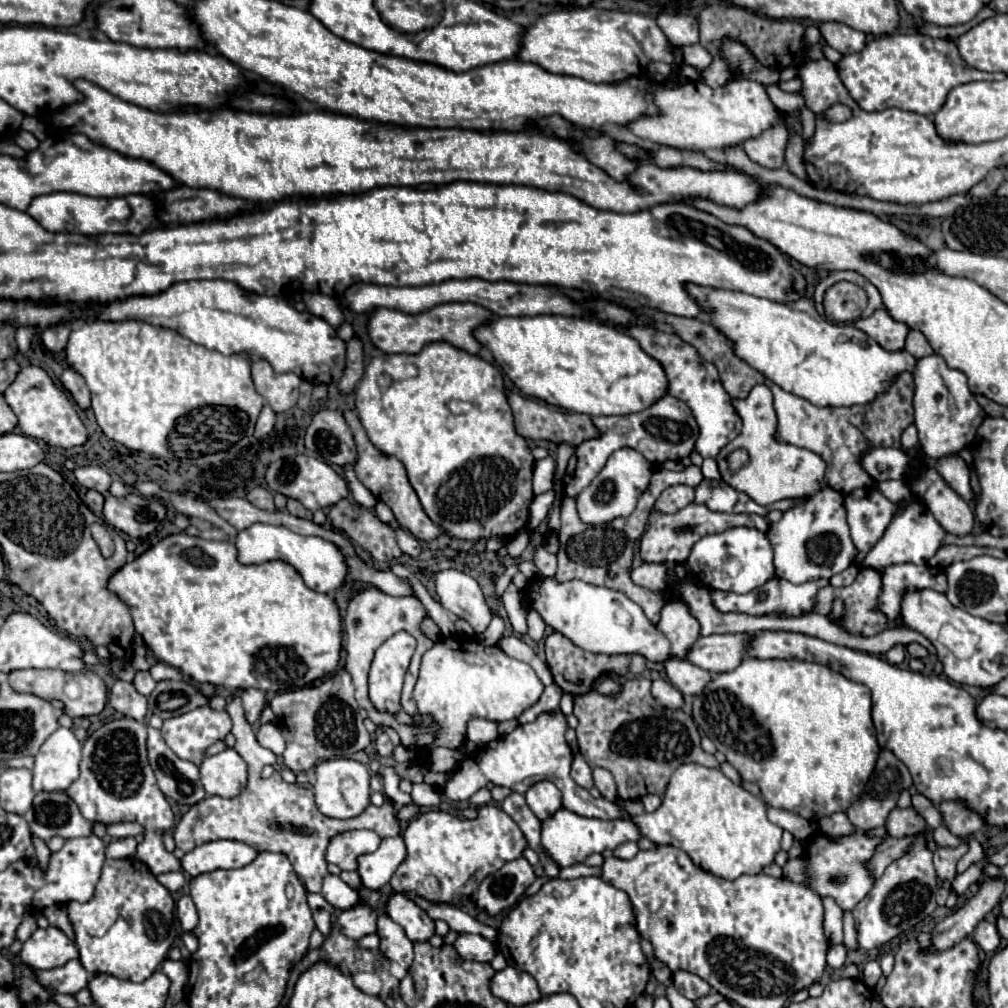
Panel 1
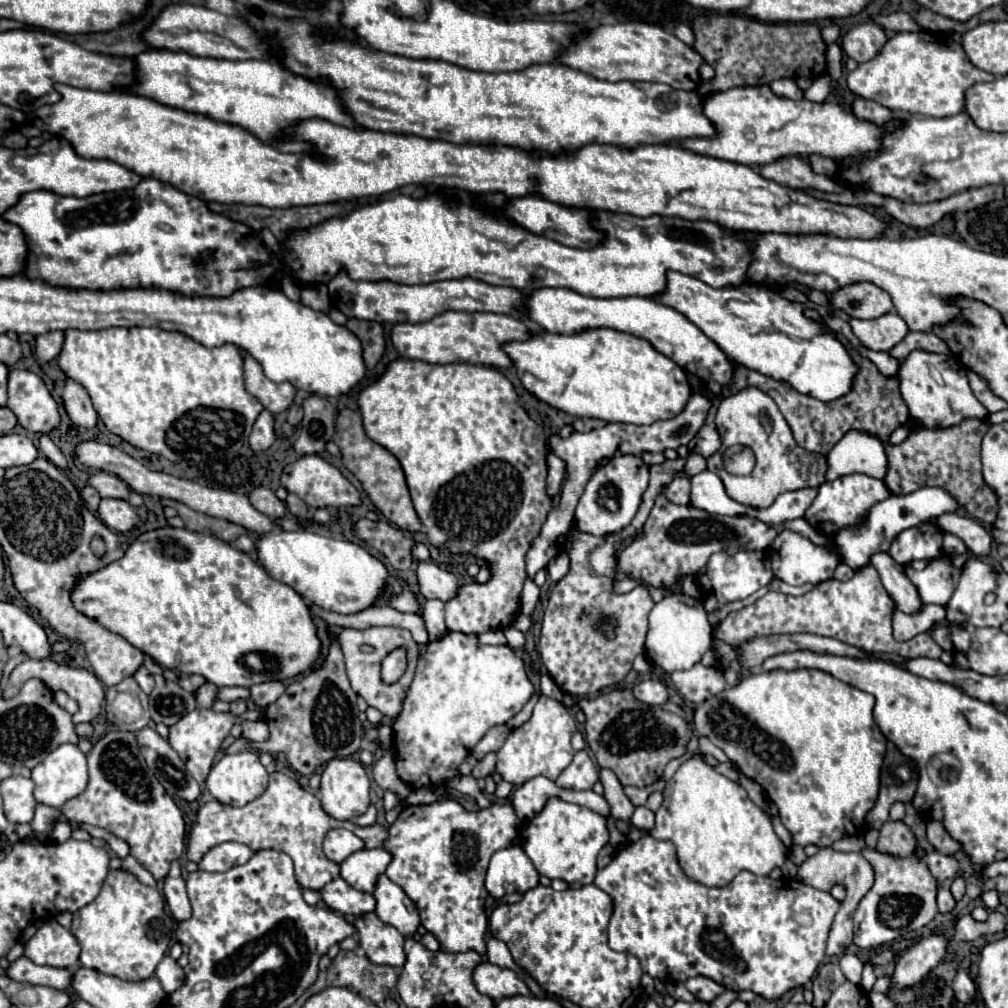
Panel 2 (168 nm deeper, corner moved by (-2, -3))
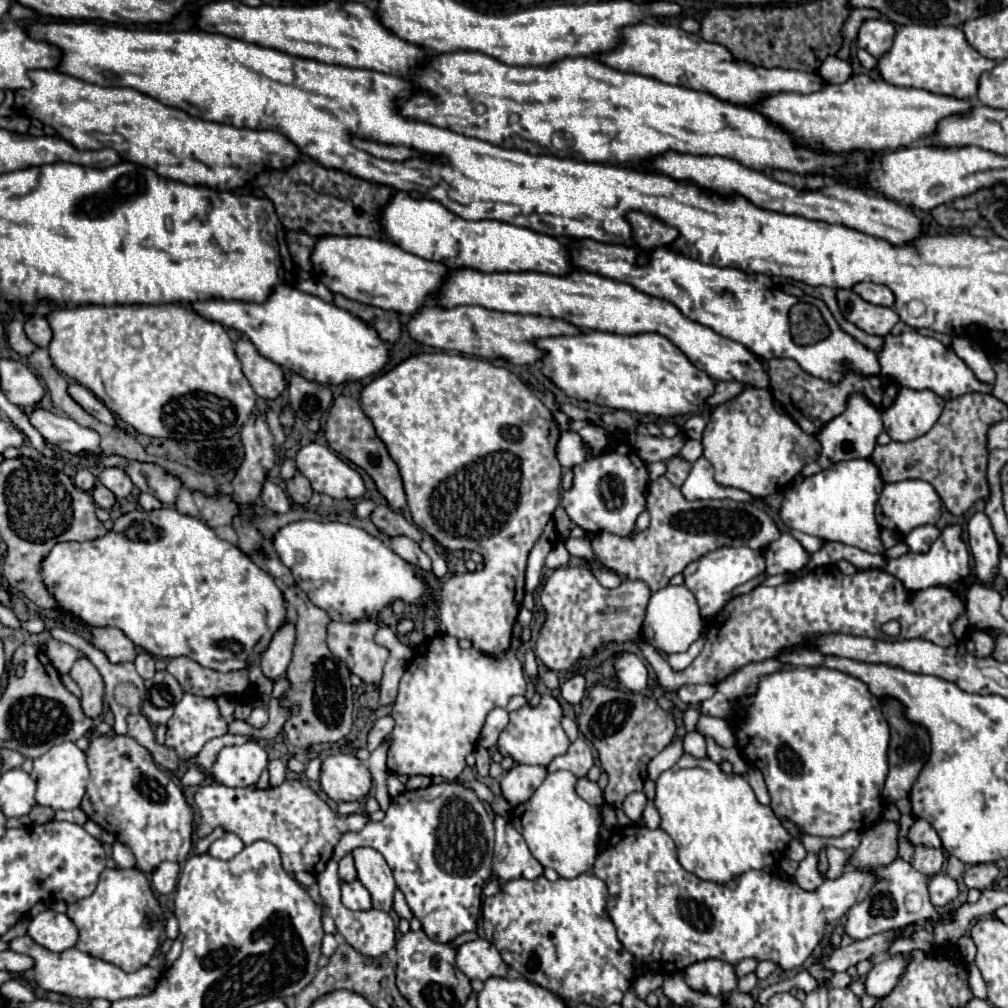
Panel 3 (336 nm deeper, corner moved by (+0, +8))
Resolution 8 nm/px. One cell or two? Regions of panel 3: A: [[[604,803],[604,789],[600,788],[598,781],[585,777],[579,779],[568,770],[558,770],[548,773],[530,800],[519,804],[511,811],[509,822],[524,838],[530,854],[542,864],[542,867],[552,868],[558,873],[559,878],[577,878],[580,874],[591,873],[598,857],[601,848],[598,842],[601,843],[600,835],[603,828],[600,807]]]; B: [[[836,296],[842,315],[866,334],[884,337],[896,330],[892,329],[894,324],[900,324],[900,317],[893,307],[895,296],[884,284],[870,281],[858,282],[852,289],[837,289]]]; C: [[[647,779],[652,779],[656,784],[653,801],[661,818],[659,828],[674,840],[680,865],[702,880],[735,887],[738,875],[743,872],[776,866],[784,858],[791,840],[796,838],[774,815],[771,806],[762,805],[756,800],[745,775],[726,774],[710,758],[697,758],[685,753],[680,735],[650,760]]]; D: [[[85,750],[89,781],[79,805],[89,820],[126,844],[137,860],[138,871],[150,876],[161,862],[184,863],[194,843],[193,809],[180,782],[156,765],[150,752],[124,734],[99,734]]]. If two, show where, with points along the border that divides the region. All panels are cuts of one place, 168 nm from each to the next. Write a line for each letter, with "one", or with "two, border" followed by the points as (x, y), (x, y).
A: two, border (579, 779), (574, 787), (575, 792), (599, 808)
B: two, border (850, 289), (869, 303), (892, 307)
C: two, border (685, 753), (669, 768), (654, 780)
D: one

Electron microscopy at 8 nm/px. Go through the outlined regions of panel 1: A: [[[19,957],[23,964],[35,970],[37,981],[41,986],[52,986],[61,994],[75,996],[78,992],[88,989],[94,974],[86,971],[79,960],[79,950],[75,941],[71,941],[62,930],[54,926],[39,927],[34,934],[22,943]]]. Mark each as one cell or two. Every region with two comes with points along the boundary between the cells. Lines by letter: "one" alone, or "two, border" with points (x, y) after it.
A: two, border (78, 959), (70, 959), (57, 967), (35, 971)

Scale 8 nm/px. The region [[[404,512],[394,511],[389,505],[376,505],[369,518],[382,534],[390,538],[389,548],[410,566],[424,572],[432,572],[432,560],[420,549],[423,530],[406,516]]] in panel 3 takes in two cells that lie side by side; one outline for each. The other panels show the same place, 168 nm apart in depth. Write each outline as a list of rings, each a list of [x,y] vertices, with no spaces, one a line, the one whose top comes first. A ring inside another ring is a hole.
[[[376,505],[368,519],[390,539],[397,536],[407,536],[414,542],[420,543],[424,535],[423,530],[417,524],[413,524],[408,516],[404,518],[404,515],[406,515],[404,512],[394,511],[389,505]]]
[[[397,536],[390,540],[389,548],[410,566],[420,568],[424,572],[432,572],[432,560],[426,552],[420,549],[419,543],[407,536]]]

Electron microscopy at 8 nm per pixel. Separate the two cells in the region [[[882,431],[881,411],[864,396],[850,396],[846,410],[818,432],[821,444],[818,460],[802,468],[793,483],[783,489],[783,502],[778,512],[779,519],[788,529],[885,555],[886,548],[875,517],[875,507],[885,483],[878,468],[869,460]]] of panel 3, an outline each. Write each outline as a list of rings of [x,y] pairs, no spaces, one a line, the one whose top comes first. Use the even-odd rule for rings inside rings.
[[[858,394],[850,396],[846,410],[840,416],[836,416],[834,420],[830,420],[828,424],[824,424],[822,430],[818,432],[817,438],[821,444],[818,460],[802,468],[793,482],[801,480],[803,477],[814,476],[815,473],[822,472],[840,461],[870,459],[871,452],[874,452],[878,436],[882,431],[884,431],[884,426],[881,411],[878,411],[864,396]]]
[[[869,459],[840,461],[814,476],[803,477],[785,487],[778,511],[779,519],[788,529],[801,530],[826,541],[842,542],[864,552],[885,555],[886,548],[875,517],[875,507],[884,486],[878,468]]]

